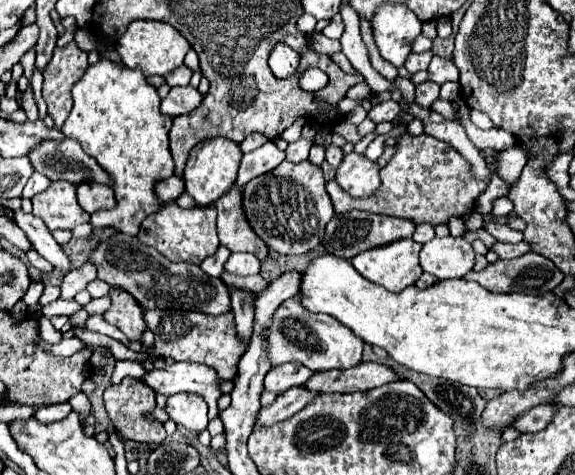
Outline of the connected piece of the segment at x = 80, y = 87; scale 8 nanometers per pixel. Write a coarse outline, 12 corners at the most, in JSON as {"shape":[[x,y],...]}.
{"shape":[[101,58],[61,132],[110,175],[93,228],[137,236],[173,176],[171,118],[141,70]]}

